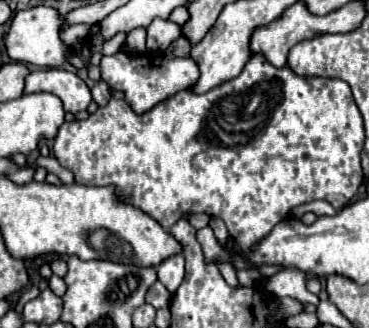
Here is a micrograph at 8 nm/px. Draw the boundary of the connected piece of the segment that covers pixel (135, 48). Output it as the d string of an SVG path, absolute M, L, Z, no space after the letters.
M143 27L133 29L133 31L129 33L127 45L129 45L131 53L145 53L145 51L147 51L147 47L145 47L145 35L147 35L147 31L145 31Z

